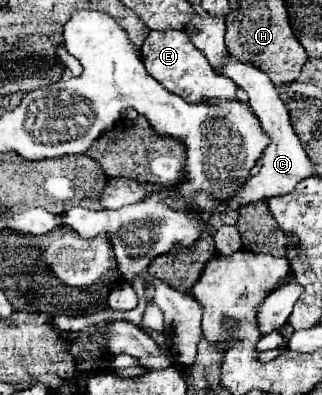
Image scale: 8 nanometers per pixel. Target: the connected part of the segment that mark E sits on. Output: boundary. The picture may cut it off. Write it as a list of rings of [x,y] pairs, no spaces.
[[[166,30],[166,32],[150,32],[142,44],[142,60],[152,78],[156,78],[168,92],[184,98],[186,102],[200,102],[202,98],[226,98],[236,100],[234,82],[226,76],[216,76],[208,60],[200,50],[192,46],[184,30]]]

